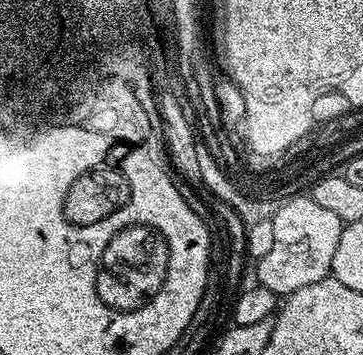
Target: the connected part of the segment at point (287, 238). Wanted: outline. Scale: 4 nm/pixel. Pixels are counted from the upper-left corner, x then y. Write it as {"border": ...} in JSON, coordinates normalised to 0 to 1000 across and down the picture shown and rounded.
{"border":[[[848,546],[802,549],[752,589],[749,617],[749,704],[705,738],[708,797],[749,817],[758,834],[785,839],[815,817],[837,817],[837,806],[860,806],[860,794],[901,786],[926,690],[937,685],[942,620],[893,580],[879,580]]]}

